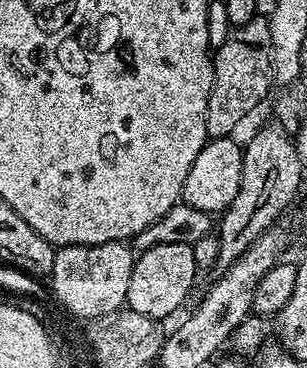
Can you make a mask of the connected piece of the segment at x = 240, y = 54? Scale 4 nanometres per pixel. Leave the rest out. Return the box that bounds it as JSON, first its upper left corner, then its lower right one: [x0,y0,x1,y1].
[206,16,275,137]

